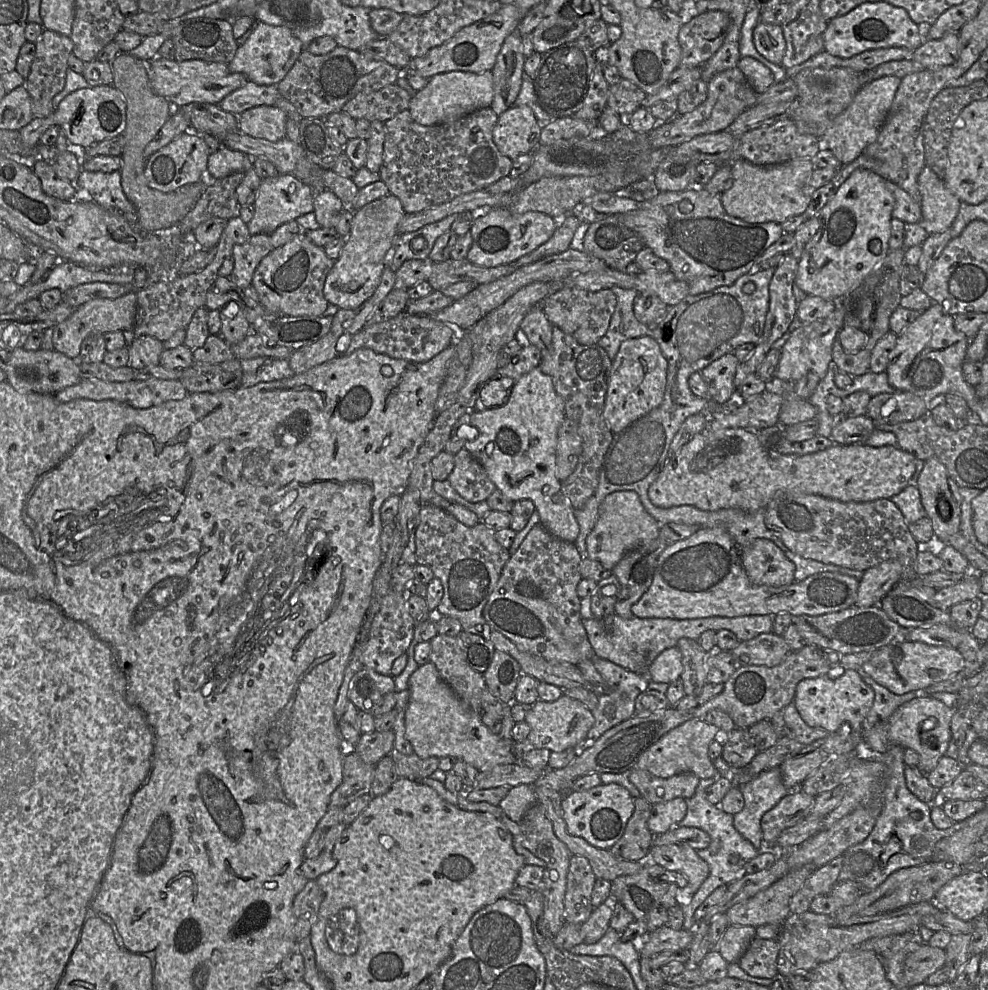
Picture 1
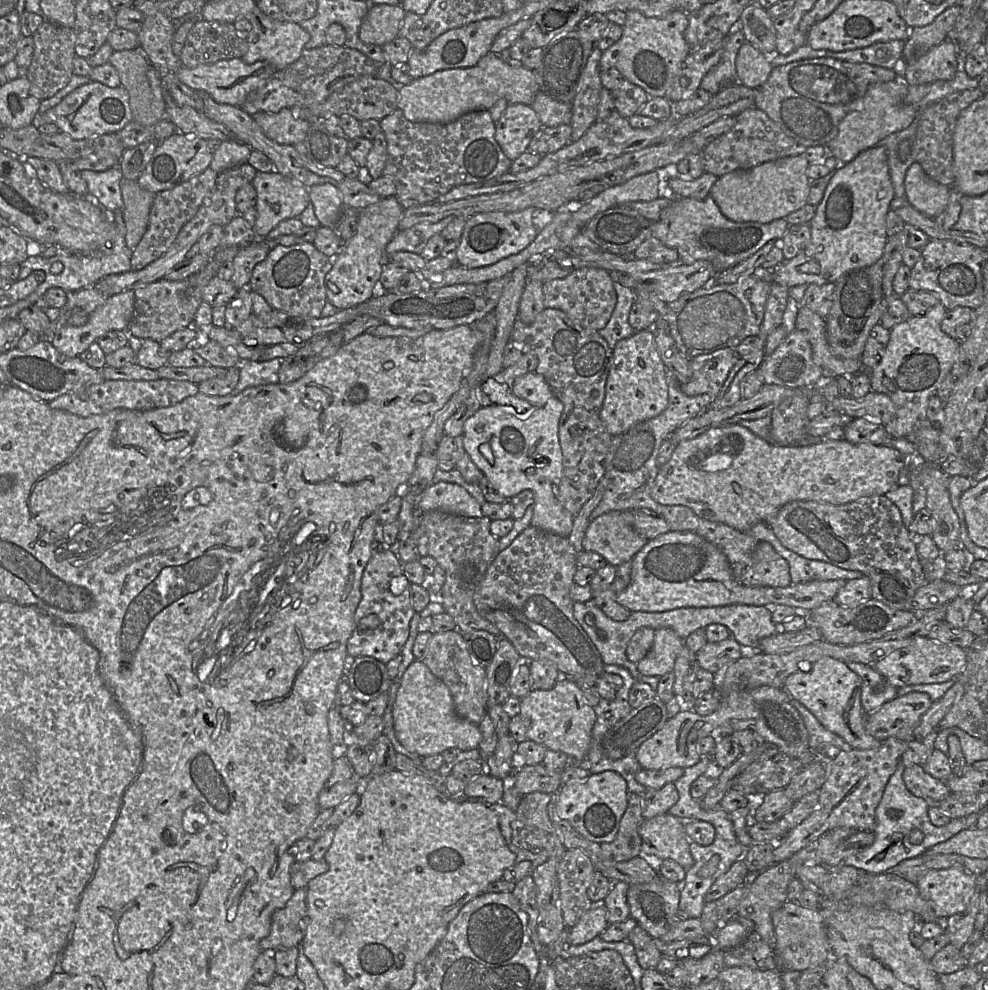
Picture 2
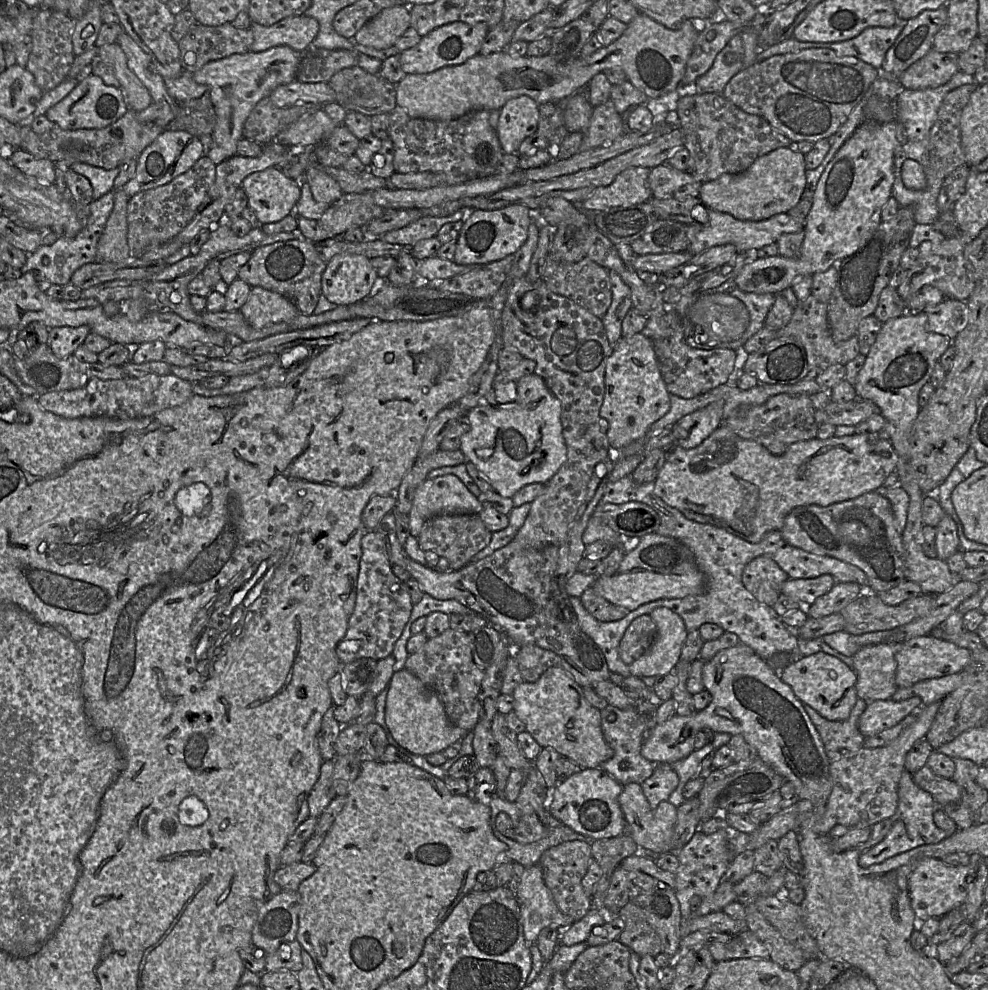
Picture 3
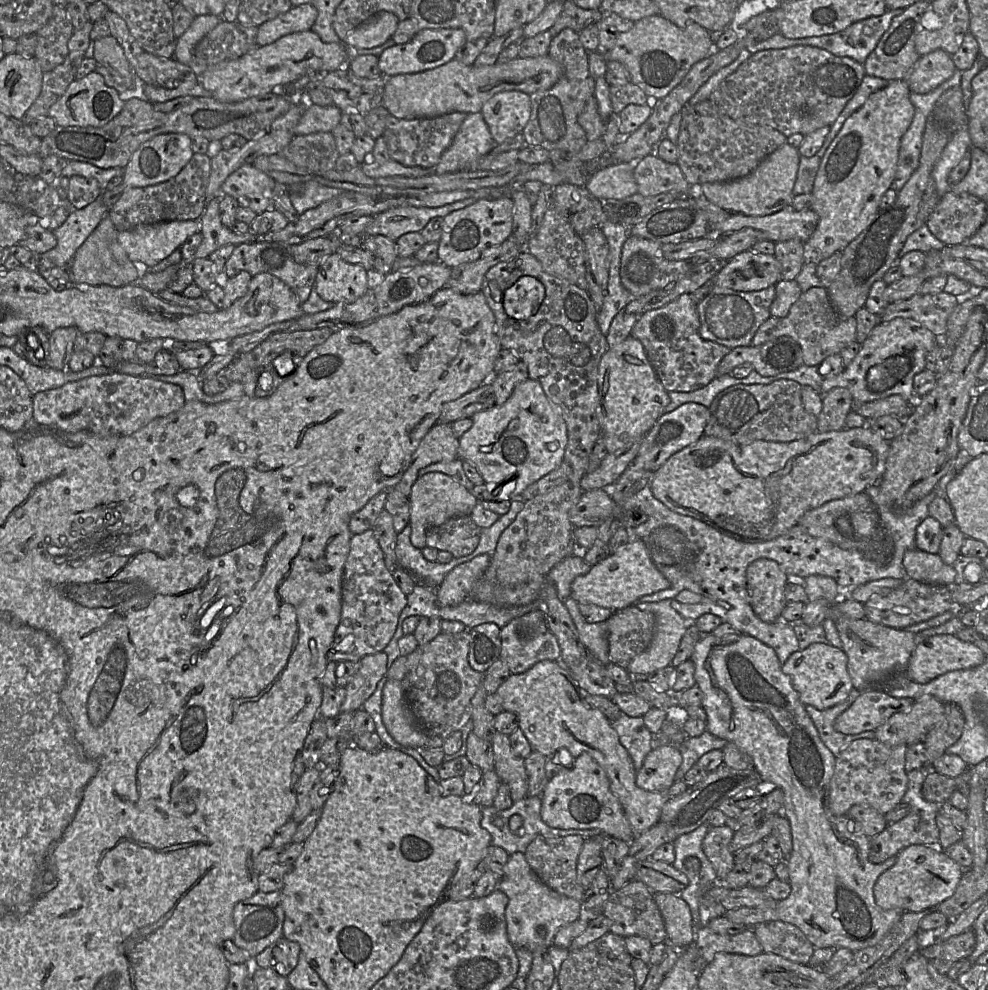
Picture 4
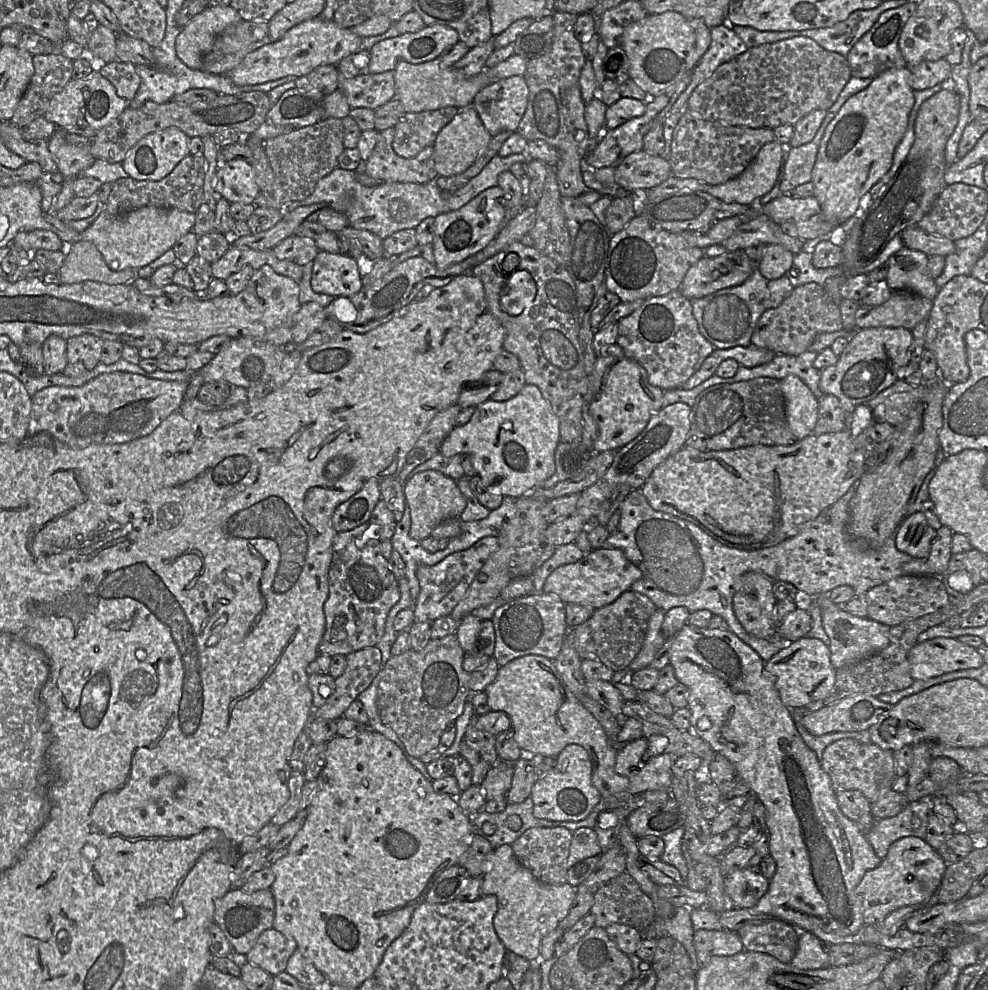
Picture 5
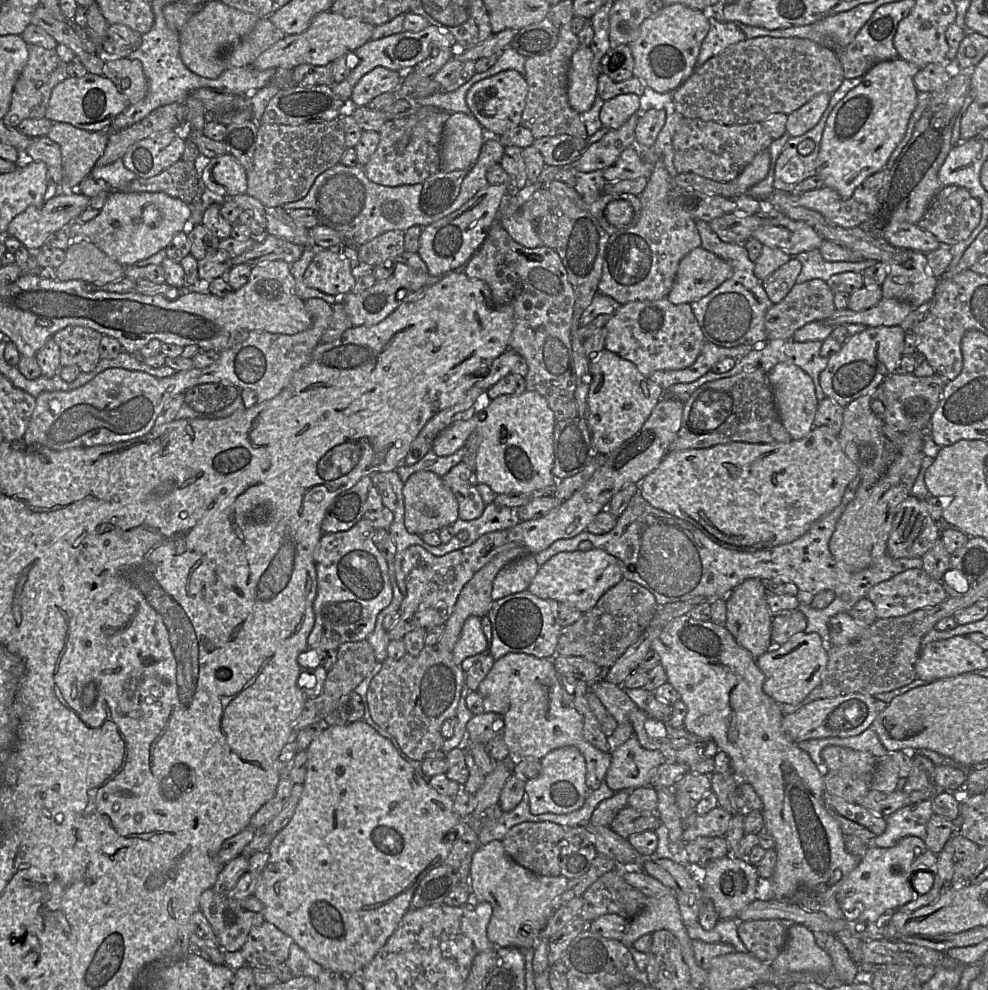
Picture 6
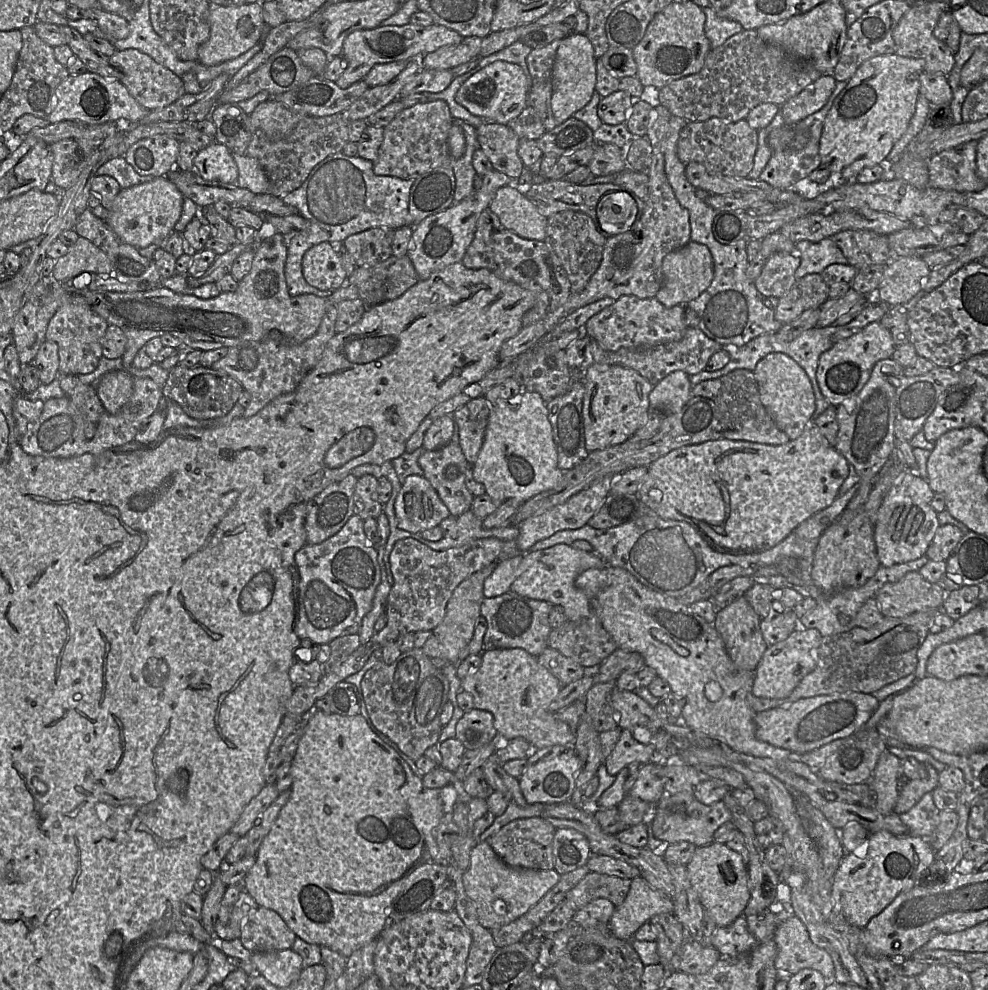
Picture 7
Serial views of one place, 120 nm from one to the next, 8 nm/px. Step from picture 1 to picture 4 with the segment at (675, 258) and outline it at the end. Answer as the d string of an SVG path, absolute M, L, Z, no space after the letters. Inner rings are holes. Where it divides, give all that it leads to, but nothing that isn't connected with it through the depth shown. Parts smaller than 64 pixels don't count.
M792 205L766 216L747 216L731 213L723 222L712 225L712 233L722 236L744 228L754 228L763 232L765 239L774 243L798 239L806 242L814 233L818 215L812 209L797 211Z

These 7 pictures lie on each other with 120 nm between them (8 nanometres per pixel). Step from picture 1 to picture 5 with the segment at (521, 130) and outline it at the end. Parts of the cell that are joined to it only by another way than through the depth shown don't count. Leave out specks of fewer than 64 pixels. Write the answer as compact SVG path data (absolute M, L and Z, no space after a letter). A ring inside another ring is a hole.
M512 76L480 90L472 103L490 135L517 131L528 104L529 90L523 76Z

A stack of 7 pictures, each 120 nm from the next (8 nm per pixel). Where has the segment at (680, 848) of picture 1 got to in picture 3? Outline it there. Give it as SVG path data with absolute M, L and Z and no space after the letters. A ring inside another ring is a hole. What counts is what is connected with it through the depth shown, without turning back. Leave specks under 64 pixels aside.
M638 783L623 785L619 795L619 804L626 820L626 826L640 851L651 851L655 854L674 852L674 828L677 819L677 807L668 800L662 801L658 806L651 808Z

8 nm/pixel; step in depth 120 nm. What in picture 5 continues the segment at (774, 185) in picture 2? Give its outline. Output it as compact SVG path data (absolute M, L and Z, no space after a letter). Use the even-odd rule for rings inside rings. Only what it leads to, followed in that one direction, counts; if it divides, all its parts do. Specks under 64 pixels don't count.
M777 140L765 144L754 160L737 177L709 188L709 194L726 203L757 206L759 199L776 184L783 150Z

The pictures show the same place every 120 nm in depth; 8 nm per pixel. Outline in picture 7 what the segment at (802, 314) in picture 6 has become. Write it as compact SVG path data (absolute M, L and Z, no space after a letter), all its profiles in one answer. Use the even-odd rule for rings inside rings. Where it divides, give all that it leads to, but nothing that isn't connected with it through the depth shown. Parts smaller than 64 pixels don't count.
M808 274L798 279L791 290L779 299L776 319L787 324L806 310L819 308L829 298L829 289L821 274Z

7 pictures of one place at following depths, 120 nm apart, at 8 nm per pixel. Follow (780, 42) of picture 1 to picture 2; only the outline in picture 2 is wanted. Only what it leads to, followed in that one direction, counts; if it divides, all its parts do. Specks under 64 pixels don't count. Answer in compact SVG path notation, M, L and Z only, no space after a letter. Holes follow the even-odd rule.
M750 3L740 16L739 26L746 42L763 54L776 50L776 30L767 10Z

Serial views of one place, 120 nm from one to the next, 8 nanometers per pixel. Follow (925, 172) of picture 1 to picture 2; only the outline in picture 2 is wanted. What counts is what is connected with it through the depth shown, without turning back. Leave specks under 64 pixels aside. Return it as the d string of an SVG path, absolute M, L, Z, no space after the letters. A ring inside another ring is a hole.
M920 163L908 168L904 184L907 199L920 212L936 218L946 209L951 187L930 178Z

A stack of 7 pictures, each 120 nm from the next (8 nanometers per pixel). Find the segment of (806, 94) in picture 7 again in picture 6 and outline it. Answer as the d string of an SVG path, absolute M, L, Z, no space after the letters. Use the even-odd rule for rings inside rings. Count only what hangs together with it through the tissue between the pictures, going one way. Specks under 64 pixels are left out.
M819 93L799 109L787 115L786 132L789 136L801 136L814 128L827 109L830 97L828 93Z

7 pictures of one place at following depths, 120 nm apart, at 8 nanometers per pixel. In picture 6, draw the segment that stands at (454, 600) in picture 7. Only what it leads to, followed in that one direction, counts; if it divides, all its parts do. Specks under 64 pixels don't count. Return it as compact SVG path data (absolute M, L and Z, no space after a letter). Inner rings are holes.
M524 546L503 551L474 574L461 590L454 610L444 624L443 633L435 645L438 649L452 652L466 619L487 615L493 601L491 592L496 575L505 565L528 553Z

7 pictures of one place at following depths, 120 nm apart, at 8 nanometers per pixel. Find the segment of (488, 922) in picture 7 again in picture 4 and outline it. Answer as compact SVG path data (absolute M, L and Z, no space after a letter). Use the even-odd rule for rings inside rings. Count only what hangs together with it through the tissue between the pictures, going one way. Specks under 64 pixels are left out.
M522 852L510 854L497 889L509 899L505 909L507 936L515 948L526 948L533 954L548 951L556 932L579 918L580 902L548 887L530 867Z

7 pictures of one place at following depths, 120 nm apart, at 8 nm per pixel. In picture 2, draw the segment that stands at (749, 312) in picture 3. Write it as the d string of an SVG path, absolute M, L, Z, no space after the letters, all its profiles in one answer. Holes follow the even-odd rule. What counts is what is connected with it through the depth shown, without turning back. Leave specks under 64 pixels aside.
M757 267L754 273L740 277L735 283L716 284L711 288L702 287L684 293L676 301L668 303L665 321L680 352L690 360L695 356L710 354L719 349L736 348L746 337L758 336L772 283L773 270Z

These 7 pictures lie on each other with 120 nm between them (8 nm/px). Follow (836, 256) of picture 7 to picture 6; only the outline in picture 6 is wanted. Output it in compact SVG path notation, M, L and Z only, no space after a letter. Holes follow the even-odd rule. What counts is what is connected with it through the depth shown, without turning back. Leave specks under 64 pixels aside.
M819 249L801 252L794 256L802 263L802 269L796 279L796 283L800 284L811 279L821 279L825 282L835 274L844 272L860 272L873 266L874 260L860 260L857 262L829 262L826 261Z

